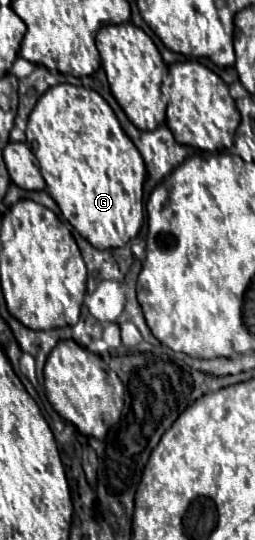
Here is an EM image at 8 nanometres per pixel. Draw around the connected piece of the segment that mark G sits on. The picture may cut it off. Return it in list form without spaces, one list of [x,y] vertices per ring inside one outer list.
[[[69,83],[47,89],[33,107],[25,133],[27,145],[41,165],[41,175],[47,183],[49,195],[81,237],[97,249],[123,247],[137,237],[143,223],[145,165],[133,141],[123,133],[113,109],[99,93]]]

